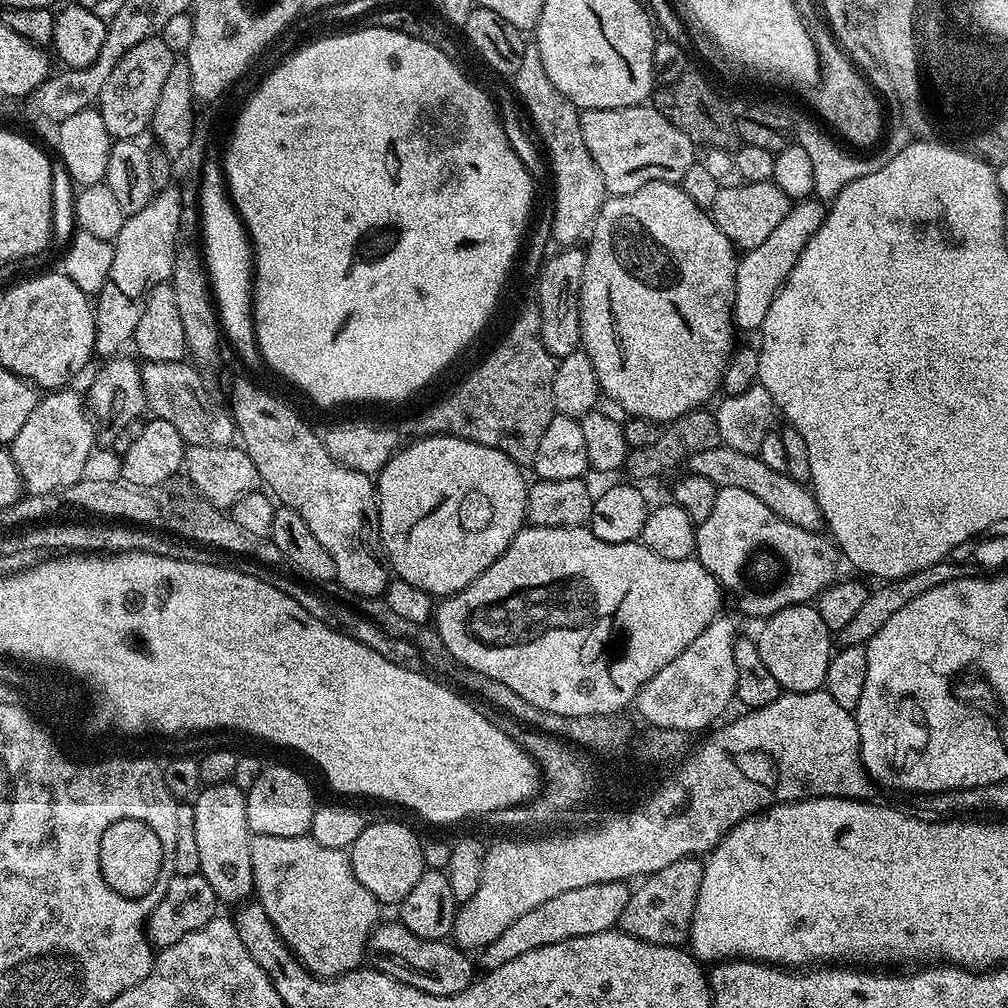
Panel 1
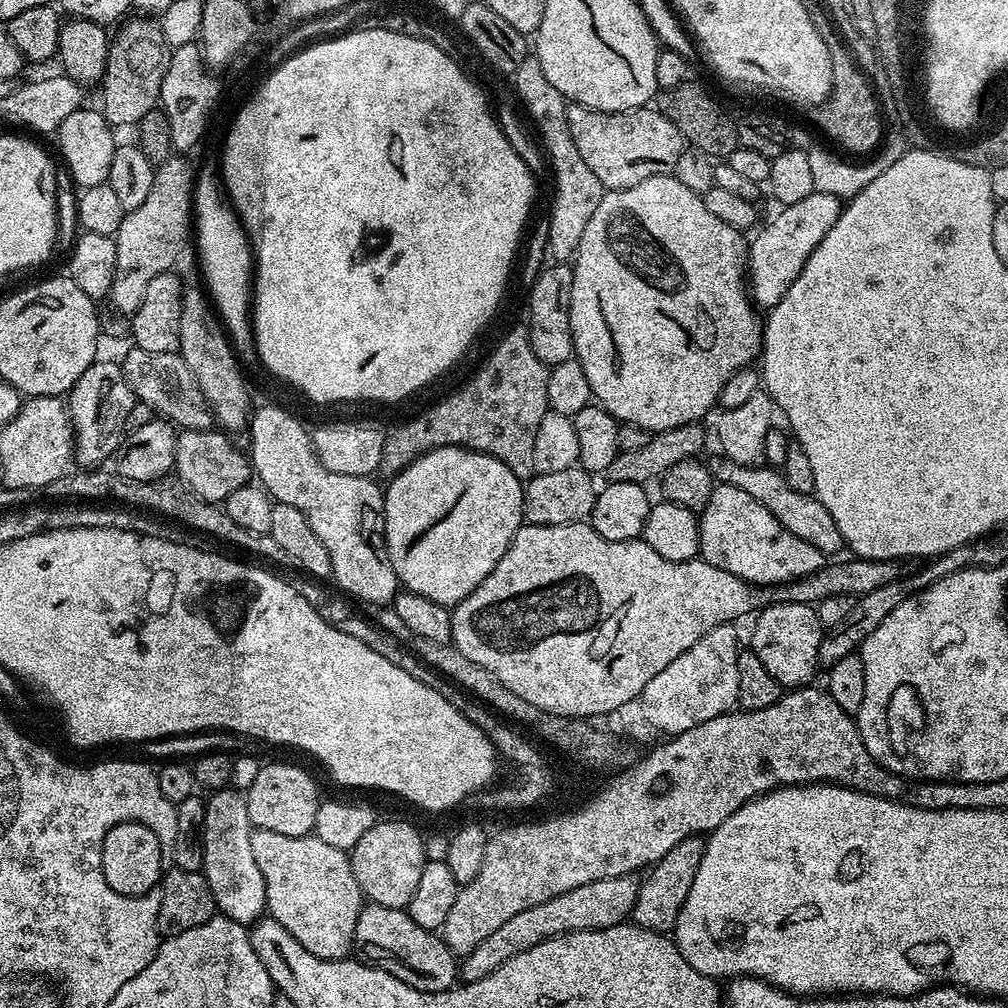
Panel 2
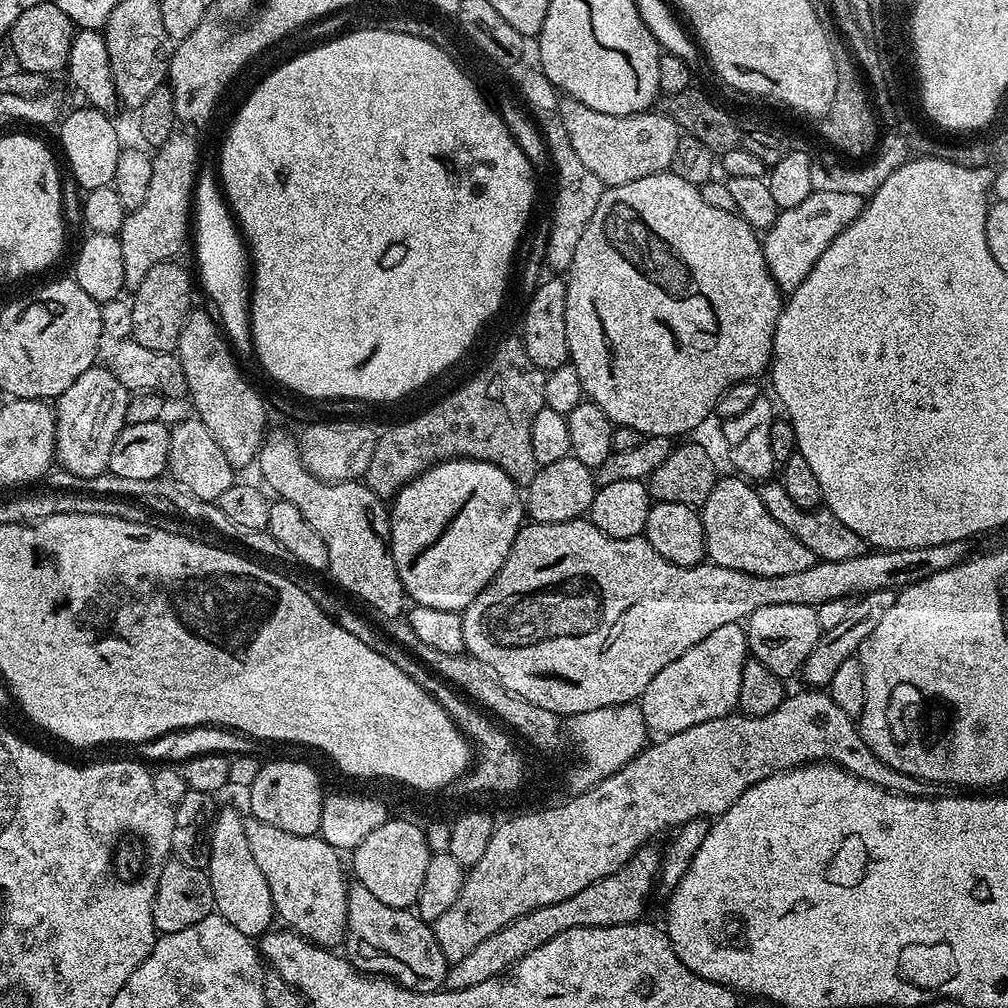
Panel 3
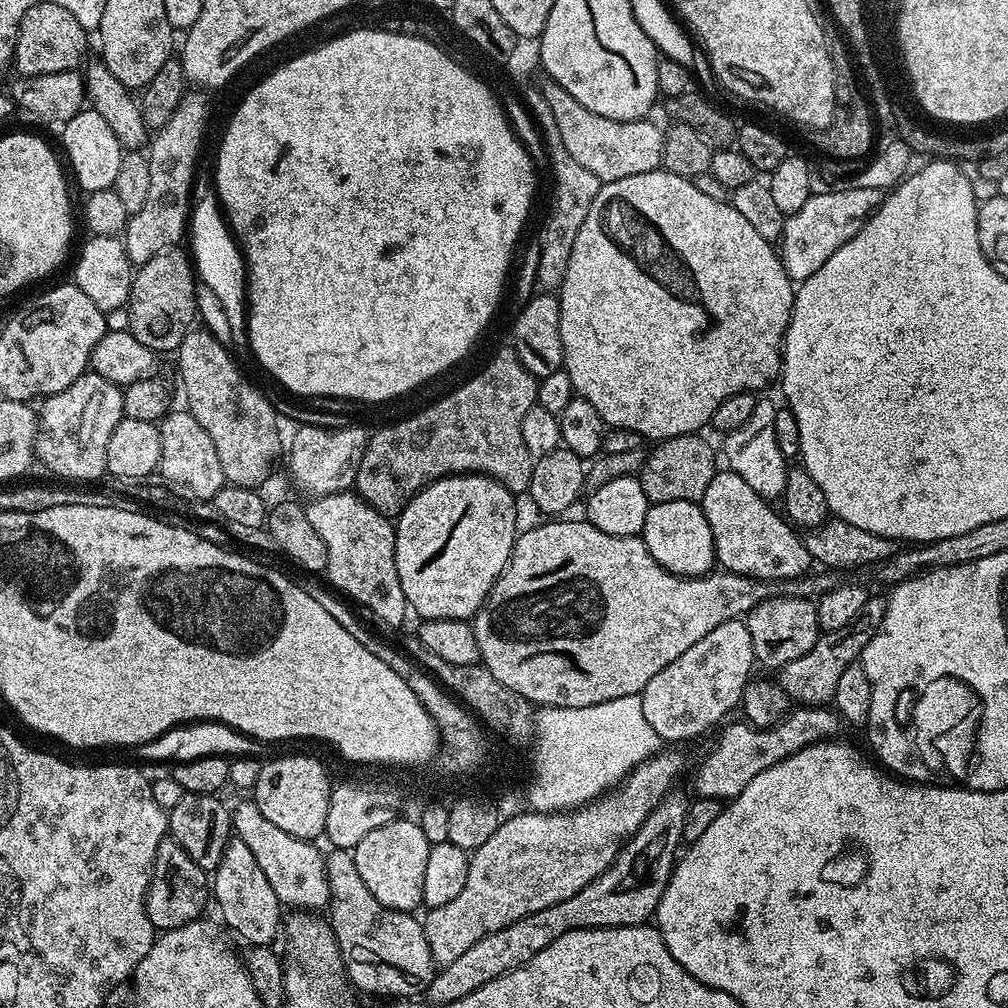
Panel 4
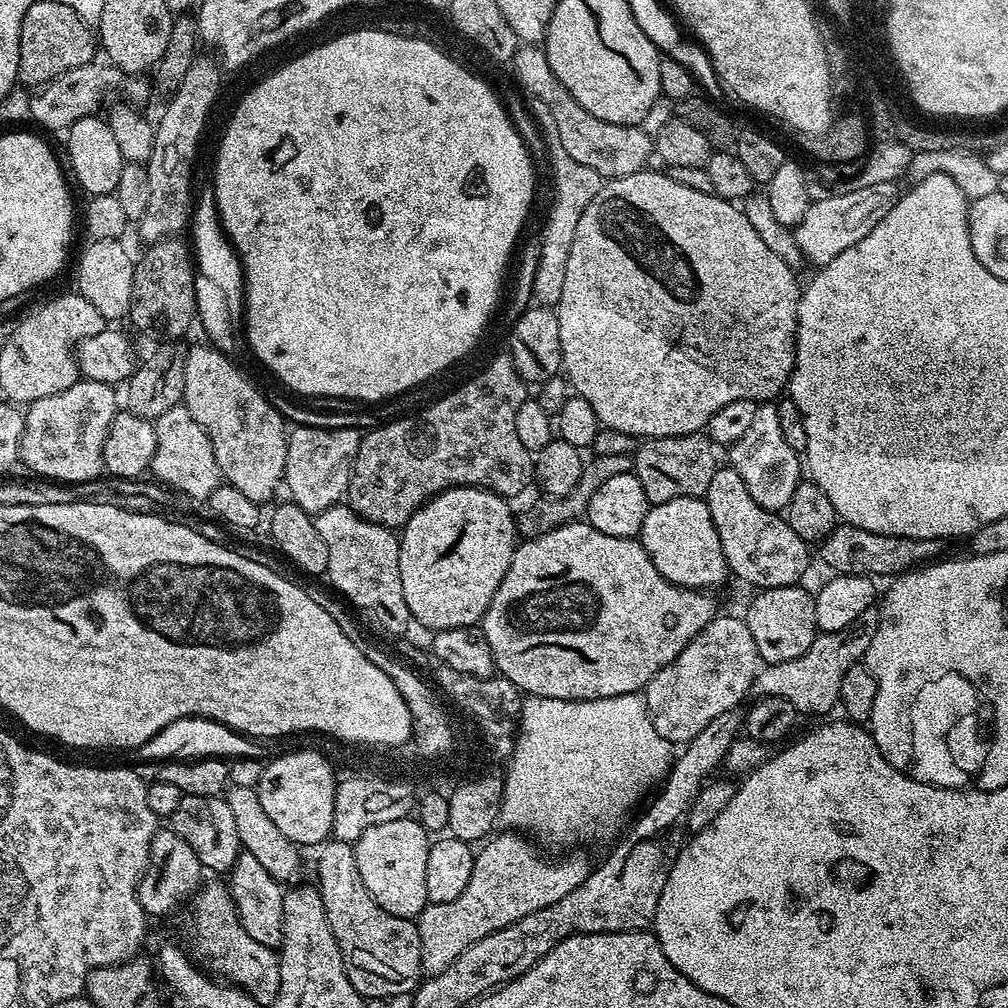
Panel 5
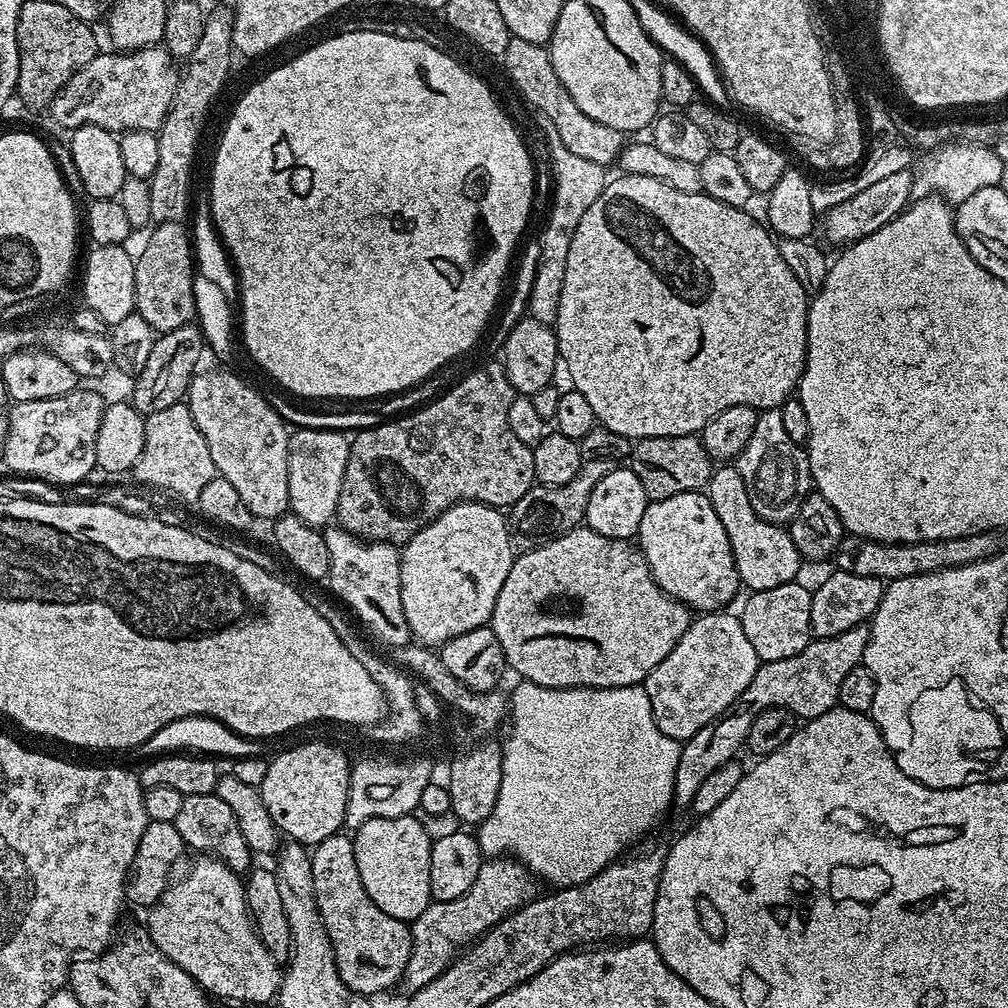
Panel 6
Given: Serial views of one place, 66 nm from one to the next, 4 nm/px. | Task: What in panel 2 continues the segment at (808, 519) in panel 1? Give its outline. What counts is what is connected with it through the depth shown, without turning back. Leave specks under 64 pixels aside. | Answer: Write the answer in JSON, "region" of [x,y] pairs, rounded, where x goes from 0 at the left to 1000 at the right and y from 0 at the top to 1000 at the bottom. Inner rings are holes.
{"region":[[[721,454],[713,455],[705,457],[704,467],[707,473],[713,479],[732,482],[732,486],[740,486],[740,490],[756,498],[756,502],[760,502],[760,506],[764,506],[764,510],[768,510],[768,514],[772,514],[772,518],[776,518],[776,522],[780,522],[784,530],[792,530],[796,538],[804,538],[804,542],[818,550],[838,543],[835,526],[831,526],[823,506],[819,506],[819,502],[815,502],[815,498],[808,490],[792,490],[792,486],[786,485],[775,465],[765,462],[736,462]]]}

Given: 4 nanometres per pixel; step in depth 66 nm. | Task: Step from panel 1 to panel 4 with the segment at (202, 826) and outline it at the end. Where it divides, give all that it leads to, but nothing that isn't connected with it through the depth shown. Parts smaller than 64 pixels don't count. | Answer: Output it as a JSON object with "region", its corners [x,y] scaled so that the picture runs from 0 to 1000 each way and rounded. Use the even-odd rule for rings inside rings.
{"region":[[[233,831],[226,834],[224,843],[220,847],[220,855],[216,855],[213,866],[209,870],[208,885],[212,890],[212,897],[218,900],[217,912],[231,926],[234,924],[236,928],[251,933],[249,936],[254,938],[269,938],[271,936],[269,933],[277,925],[279,928],[278,892],[268,880],[264,867],[260,867],[260,859],[256,859],[252,847],[244,840],[244,835]]]}

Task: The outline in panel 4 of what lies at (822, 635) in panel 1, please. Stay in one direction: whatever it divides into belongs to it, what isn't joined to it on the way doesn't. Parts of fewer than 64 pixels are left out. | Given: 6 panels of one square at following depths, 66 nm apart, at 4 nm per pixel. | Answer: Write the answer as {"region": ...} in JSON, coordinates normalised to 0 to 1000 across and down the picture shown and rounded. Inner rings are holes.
{"region":[[[765,591],[742,608],[740,618],[751,656],[767,665],[778,663],[780,657],[788,657],[788,653],[796,653],[796,649],[800,649],[815,630],[810,599],[800,591]]]}

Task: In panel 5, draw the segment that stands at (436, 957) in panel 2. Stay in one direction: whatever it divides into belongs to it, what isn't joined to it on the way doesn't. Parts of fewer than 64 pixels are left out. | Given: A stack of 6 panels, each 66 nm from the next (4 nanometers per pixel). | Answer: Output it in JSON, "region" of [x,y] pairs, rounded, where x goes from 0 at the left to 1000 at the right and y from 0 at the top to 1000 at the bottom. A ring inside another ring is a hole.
{"region":[[[326,831],[316,838],[313,849],[313,871],[313,876],[317,883],[319,891],[319,899],[323,899],[323,911],[327,915],[327,923],[331,923],[331,931],[335,935],[335,938],[339,942],[339,950],[343,956],[343,966],[347,970],[347,974],[351,978],[351,982],[355,982],[355,986],[359,986],[363,990],[370,993],[377,992],[380,988],[401,988],[413,983],[419,975],[419,935],[415,931],[415,923],[413,922],[412,912],[404,913],[403,911],[395,911],[391,907],[387,907],[383,903],[379,903],[379,899],[375,899],[375,895],[371,895],[371,891],[367,887],[367,883],[363,883],[363,875],[359,875],[359,867],[355,867],[355,855],[353,854],[352,840],[344,833],[335,833]]]}

